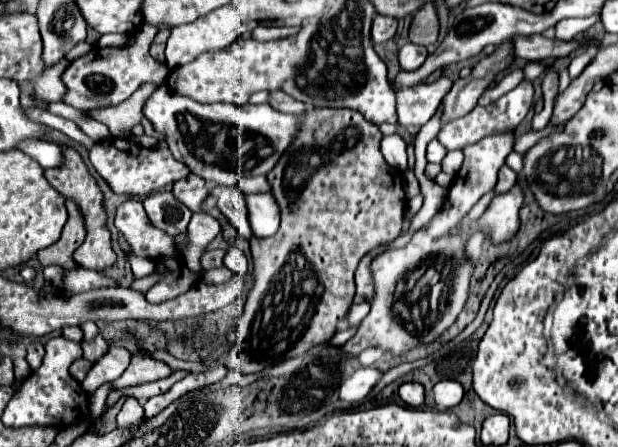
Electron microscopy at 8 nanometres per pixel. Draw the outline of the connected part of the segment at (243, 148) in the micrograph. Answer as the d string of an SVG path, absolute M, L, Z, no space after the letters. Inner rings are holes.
M167 86L157 88L143 104L143 116L165 138L171 154L209 184L239 188L243 176L269 174L279 156L299 130L299 118L273 110L269 104L201 104L173 94ZM195 164L203 164L195 168Z

